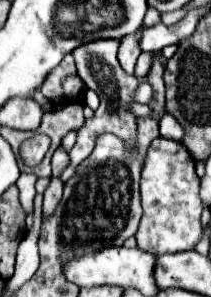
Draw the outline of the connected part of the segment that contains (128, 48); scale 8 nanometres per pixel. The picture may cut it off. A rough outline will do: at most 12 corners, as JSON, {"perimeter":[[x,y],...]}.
{"perimeter":[[137,35],[121,39],[119,63],[129,75],[135,73],[135,63],[141,53]]}

